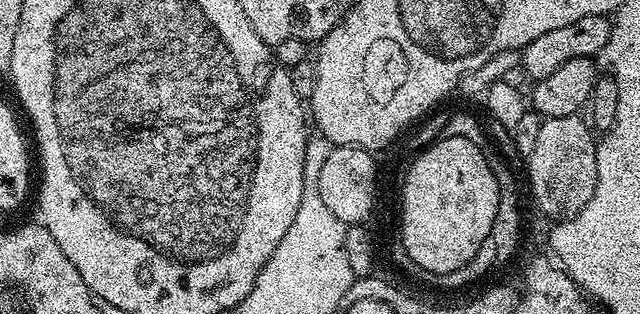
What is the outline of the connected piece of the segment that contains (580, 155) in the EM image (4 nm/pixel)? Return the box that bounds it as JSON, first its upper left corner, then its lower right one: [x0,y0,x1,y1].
[526,114,596,220]

